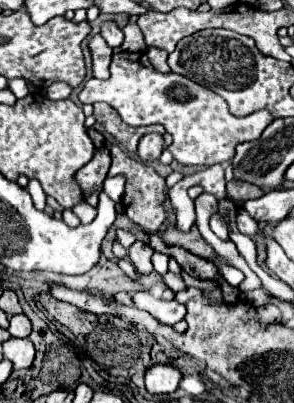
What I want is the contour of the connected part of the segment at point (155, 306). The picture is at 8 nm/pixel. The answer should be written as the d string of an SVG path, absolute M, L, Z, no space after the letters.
M136 292L132 298L134 298L136 308L150 312L162 324L174 326L176 322L180 322L186 316L186 306L180 304L180 302L176 302L176 300L166 302L162 298L152 296L150 292Z

